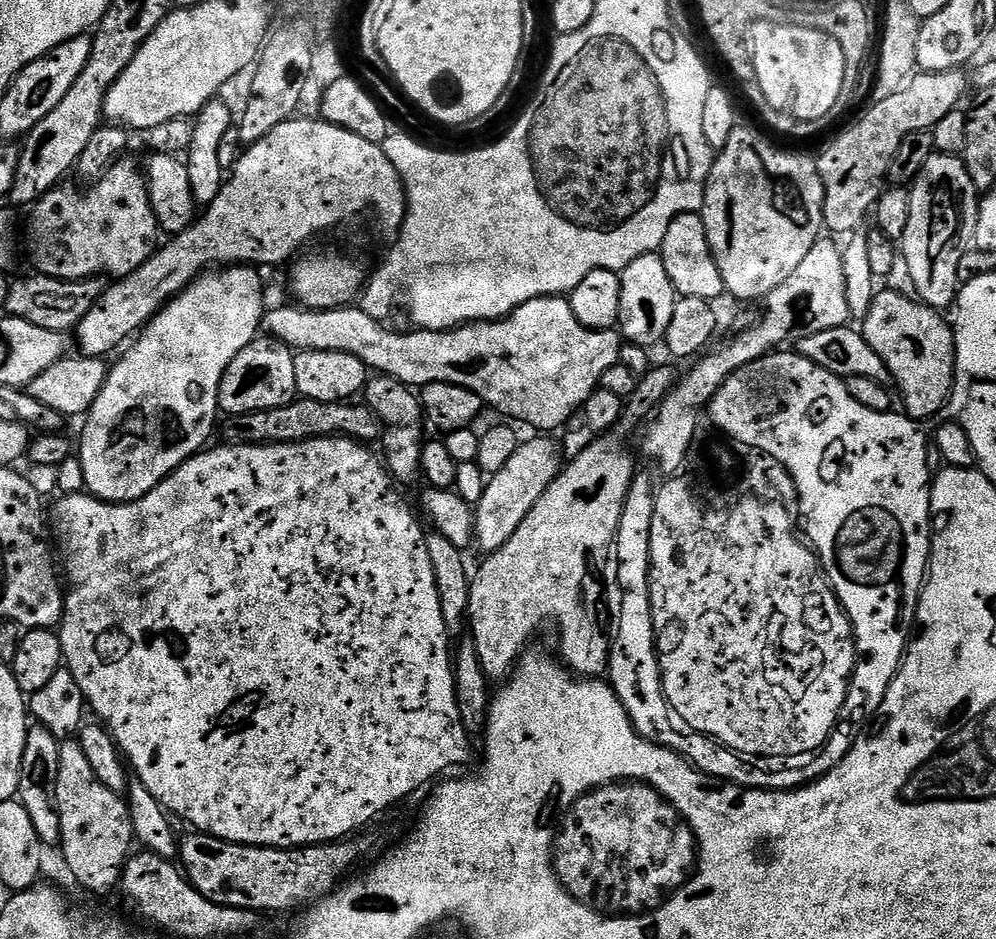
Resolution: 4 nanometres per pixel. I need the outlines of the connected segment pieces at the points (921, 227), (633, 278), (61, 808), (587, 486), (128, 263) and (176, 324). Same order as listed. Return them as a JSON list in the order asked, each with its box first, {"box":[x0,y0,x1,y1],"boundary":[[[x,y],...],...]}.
[{"box":[902,154,980,310],"boundary":[[[933,154],[930,162],[922,166],[910,185],[910,223],[902,241],[902,264],[908,267],[908,276],[916,287],[915,295],[928,307],[937,310],[951,309],[962,287],[960,263],[964,260],[964,224],[975,225],[980,219],[978,193],[960,156]]]},{"box":[618,254,678,349],"boundary":[[[659,254],[634,258],[634,262],[630,262],[630,266],[626,266],[619,273],[619,278],[622,306],[618,331],[621,337],[629,344],[637,344],[647,349],[651,349],[652,344],[659,345],[666,334],[666,326],[670,326],[670,318],[678,299],[662,258]]]},{"box":[56,739,134,892],"boundary":[[[65,739],[58,750],[56,809],[60,819],[60,843],[72,876],[92,892],[108,892],[120,883],[124,864],[133,851],[134,835],[125,801],[98,782],[98,774],[82,751],[79,739]]]},{"box":[468,434,638,682],"boundary":[[[616,434],[601,435],[593,444],[588,444],[572,461],[565,463],[559,474],[554,478],[554,482],[550,482],[550,486],[542,494],[542,498],[538,498],[538,502],[534,502],[534,510],[530,510],[530,514],[526,514],[526,518],[522,518],[522,526],[518,526],[518,530],[514,530],[514,534],[510,534],[510,542],[506,542],[506,546],[502,546],[498,551],[491,553],[480,564],[480,569],[475,569],[474,575],[471,577],[472,585],[470,586],[470,606],[468,607],[468,620],[470,621],[470,636],[476,641],[476,649],[478,650],[478,658],[482,662],[482,670],[487,674],[489,681],[500,682],[505,679],[515,669],[519,659],[524,655],[528,644],[536,636],[539,628],[544,628],[547,624],[553,624],[556,632],[560,635],[560,653],[559,659],[575,675],[581,678],[600,678],[608,671],[608,657],[612,655],[612,642],[610,632],[604,629],[604,571],[609,571],[610,557],[614,552],[616,543],[616,531],[618,530],[618,522],[624,513],[626,506],[626,498],[633,480],[638,475],[636,464],[632,461],[630,453],[624,449],[622,441],[616,437]]]},{"box":[28,158,162,280],"boundary":[[[127,158],[112,164],[101,178],[85,192],[76,188],[57,186],[35,204],[31,205],[32,217],[28,220],[28,256],[37,273],[59,280],[90,280],[93,278],[119,278],[128,276],[142,262],[154,255],[162,229],[156,222],[156,215],[148,197],[148,181]]]},{"box":[78,266,266,504],"boundary":[[[224,266],[219,270],[208,270],[196,277],[183,292],[172,297],[147,324],[142,331],[131,341],[128,353],[121,358],[115,365],[114,363],[108,369],[108,377],[94,402],[92,409],[88,411],[84,433],[78,440],[78,458],[82,462],[82,474],[86,474],[85,489],[91,495],[97,496],[99,500],[106,500],[114,504],[126,504],[131,501],[142,498],[154,490],[171,474],[180,464],[184,464],[197,452],[201,451],[209,443],[208,439],[212,436],[212,431],[217,431],[218,420],[216,416],[220,412],[220,383],[222,374],[226,374],[226,366],[234,362],[234,358],[250,343],[257,339],[261,331],[266,305],[264,305],[264,280],[259,276],[257,269],[252,266]]]}]

